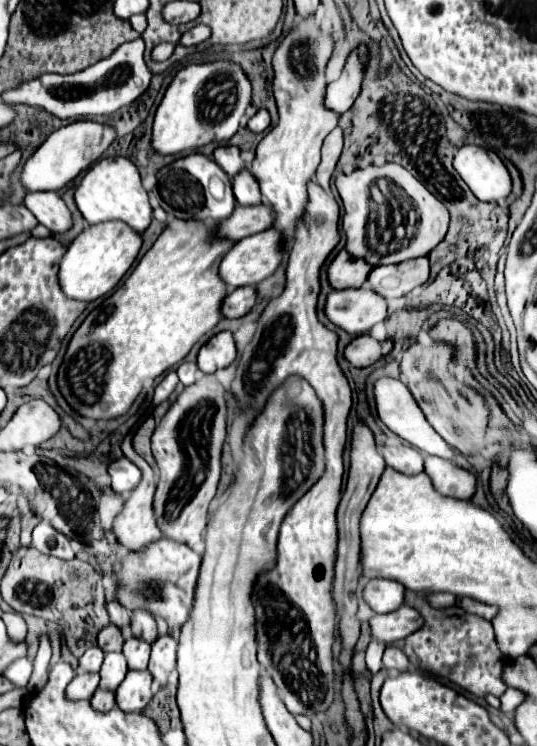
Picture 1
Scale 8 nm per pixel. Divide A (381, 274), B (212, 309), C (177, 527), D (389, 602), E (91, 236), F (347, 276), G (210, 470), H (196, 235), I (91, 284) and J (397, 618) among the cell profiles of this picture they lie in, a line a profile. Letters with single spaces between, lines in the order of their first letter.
A
B H
C G
D
E I
F
J

